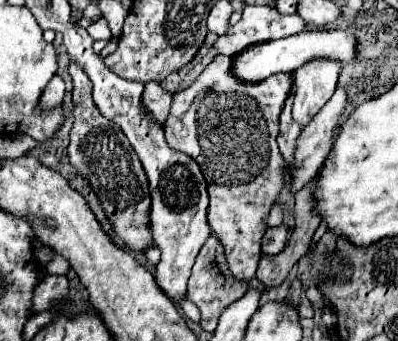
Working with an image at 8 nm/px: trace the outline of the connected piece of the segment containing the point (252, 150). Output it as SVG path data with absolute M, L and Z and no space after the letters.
M214 58L188 88L176 92L168 120L164 124L164 132L166 142L172 150L180 150L192 156L200 164L210 194L210 206L208 206L210 228L224 244L226 260L232 274L238 280L252 280L260 258L260 240L266 232L268 212L274 206L280 190L284 188L284 160L278 152L276 138L278 138L278 116L280 110L284 108L284 100L290 96L294 74L288 72L274 74L262 82L244 84L232 74L232 64L234 58Z

